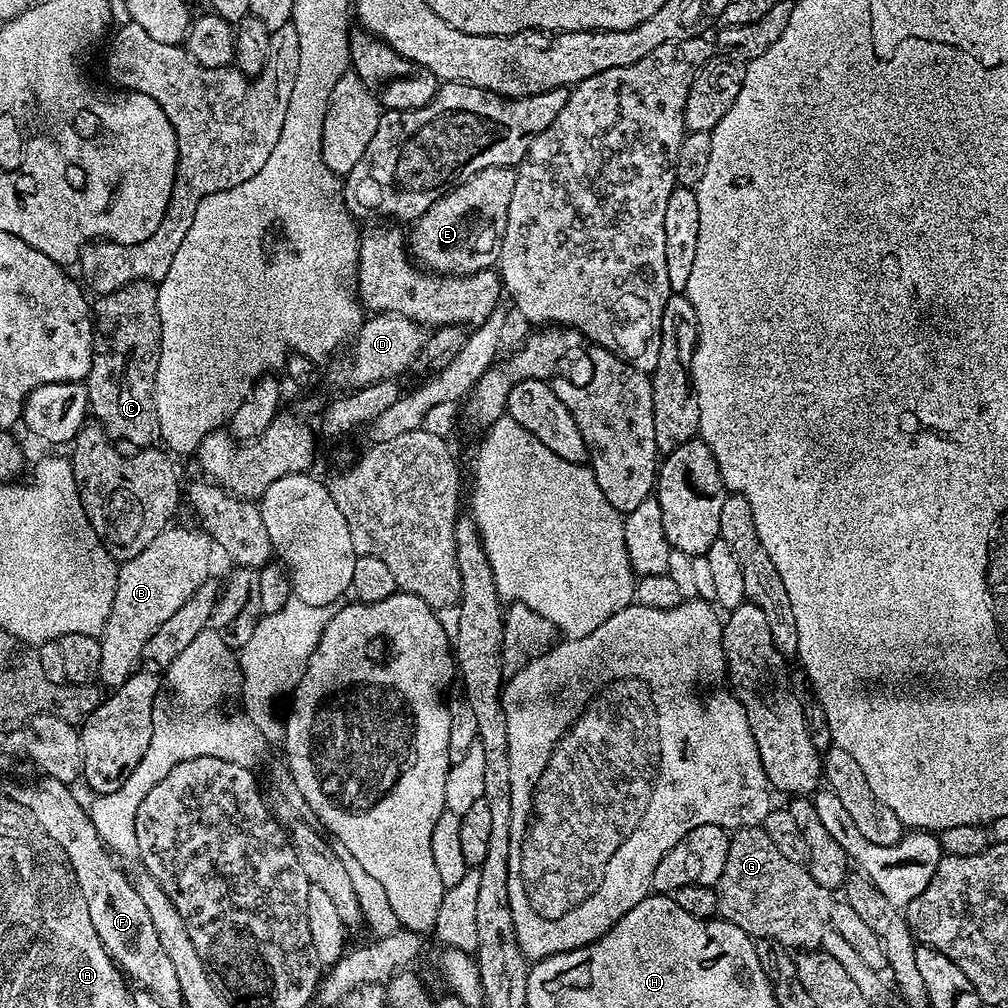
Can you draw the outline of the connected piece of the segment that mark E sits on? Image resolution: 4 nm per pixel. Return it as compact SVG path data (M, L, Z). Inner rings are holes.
M515 167L487 168L474 173L471 178L438 198L438 202L434 202L434 206L426 209L419 220L411 225L411 255L421 265L432 270L445 268L448 274L491 269L500 259L500 243L506 234L506 218L510 214L510 198L514 195L516 173Z

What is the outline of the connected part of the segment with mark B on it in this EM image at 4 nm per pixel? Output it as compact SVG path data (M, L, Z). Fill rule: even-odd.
M169 526L150 542L150 546L146 546L146 550L142 550L142 554L117 567L114 606L110 606L104 631L98 637L102 648L98 680L105 689L122 686L122 682L137 671L146 640L210 579L212 552L214 545L207 533Z

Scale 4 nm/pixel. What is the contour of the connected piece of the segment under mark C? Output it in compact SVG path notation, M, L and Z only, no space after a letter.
M136 280L115 292L97 295L91 305L92 365L86 381L88 406L112 442L133 444L136 450L160 440L156 379L162 330L156 290L155 283Z

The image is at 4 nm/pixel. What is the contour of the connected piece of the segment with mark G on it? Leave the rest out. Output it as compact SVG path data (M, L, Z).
M763 827L742 828L731 833L726 854L726 870L722 870L722 878L718 885L720 893L719 915L734 926L738 926L747 936L756 940L770 938L789 950L816 950L820 948L826 920L822 908L816 905L818 889L814 878L807 867L798 862L790 862L785 858L778 846L766 838Z

